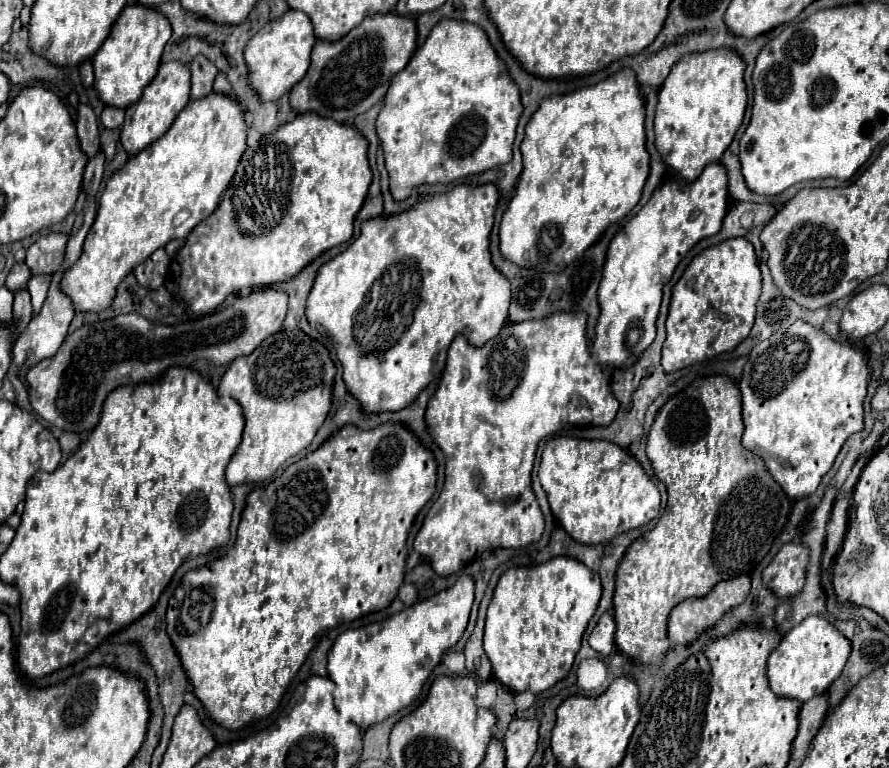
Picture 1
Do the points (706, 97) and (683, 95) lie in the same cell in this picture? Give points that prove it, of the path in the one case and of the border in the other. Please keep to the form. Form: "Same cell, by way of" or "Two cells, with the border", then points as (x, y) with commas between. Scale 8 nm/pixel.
Same cell, by way of (694, 93)

